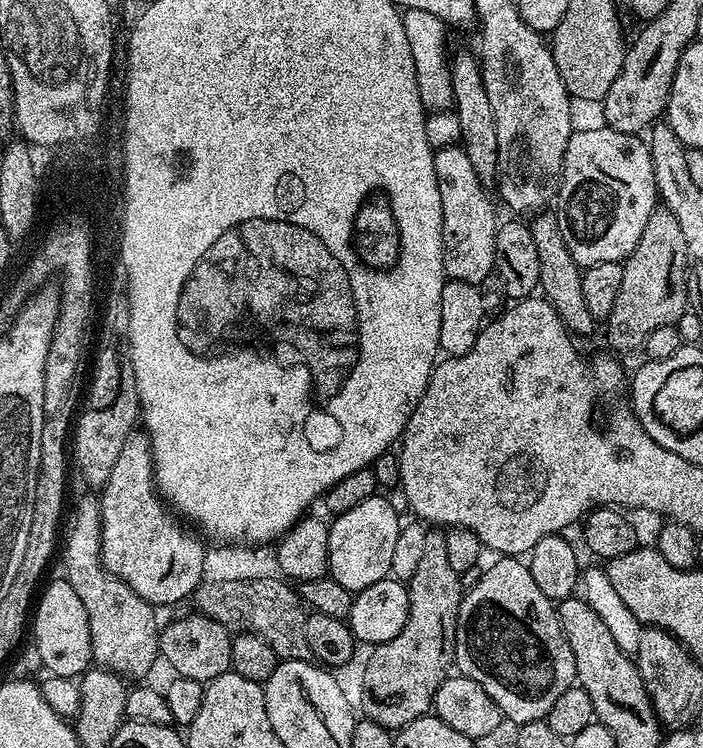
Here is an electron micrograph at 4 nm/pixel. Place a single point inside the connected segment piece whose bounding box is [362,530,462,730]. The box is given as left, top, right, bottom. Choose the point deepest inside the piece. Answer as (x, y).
(402, 676)

